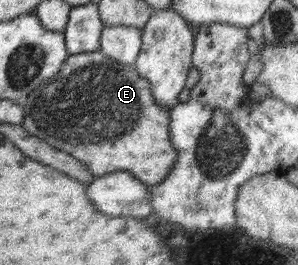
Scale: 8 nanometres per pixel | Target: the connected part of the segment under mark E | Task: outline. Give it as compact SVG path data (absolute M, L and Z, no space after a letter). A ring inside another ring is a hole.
M101 50L69 54L63 67L51 77L51 99L49 99L49 81L43 81L27 96L23 109L25 115L23 127L31 135L77 157L81 163L87 165L87 169L90 169L95 177L124 171L131 173L141 183L153 186L163 181L175 165L176 151L171 143L169 131L170 111L154 98L151 85L138 75L137 70L107 57ZM71 121L73 129L59 129L61 125L67 125Z

